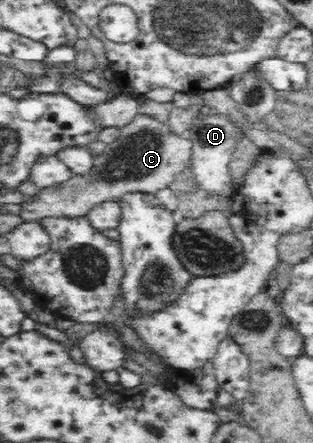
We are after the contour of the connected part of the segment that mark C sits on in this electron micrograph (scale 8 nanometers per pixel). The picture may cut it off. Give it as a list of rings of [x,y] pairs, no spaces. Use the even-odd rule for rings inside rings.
[[[139,115],[136,121],[122,127],[121,136],[106,146],[106,149],[100,155],[94,157],[95,166],[91,174],[85,176],[74,175],[71,181],[55,186],[55,188],[41,189],[41,194],[37,198],[29,197],[29,202],[22,205],[20,216],[26,223],[39,223],[43,219],[49,218],[69,218],[77,220],[89,216],[99,204],[105,202],[120,202],[123,196],[130,193],[153,194],[159,190],[168,188],[174,183],[174,177],[182,171],[190,161],[192,155],[192,142],[183,135],[175,135],[167,130],[165,123],[149,115]]]

